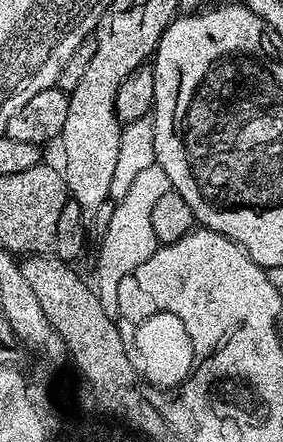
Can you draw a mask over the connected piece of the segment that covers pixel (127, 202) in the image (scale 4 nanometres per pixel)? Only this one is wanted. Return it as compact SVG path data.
M155 164L144 168L144 172L132 180L132 188L128 188L128 192L124 192L124 196L113 203L108 228L101 235L102 251L98 254L98 286L96 285L100 304L112 319L118 317L120 280L124 280L128 272L140 268L148 256L158 251L160 243L156 232L152 232L152 208L156 208L156 200L160 200L160 196L171 193L171 190L164 168Z

